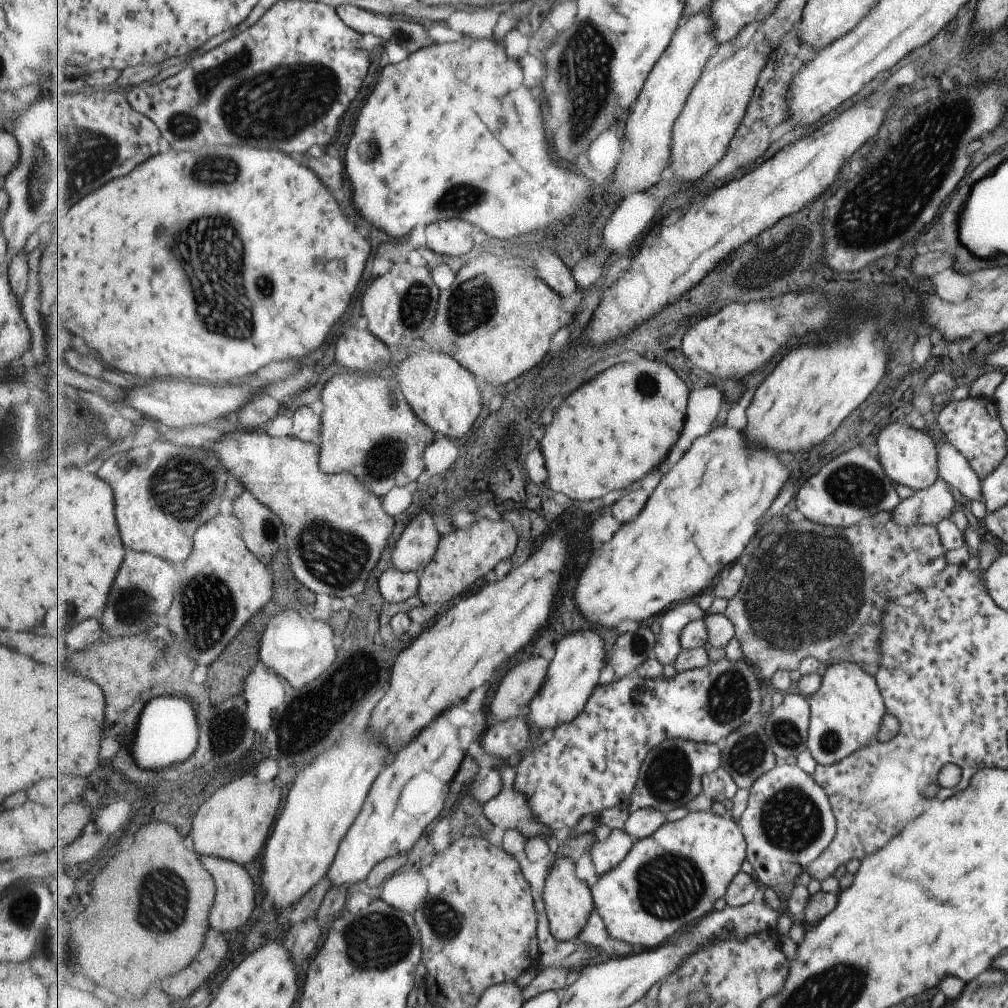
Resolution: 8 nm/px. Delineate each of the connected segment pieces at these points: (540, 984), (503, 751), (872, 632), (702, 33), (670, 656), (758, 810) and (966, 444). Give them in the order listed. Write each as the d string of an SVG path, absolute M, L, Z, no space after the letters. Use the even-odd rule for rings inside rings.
M561 966L561 968L543 967L531 983L523 987L525 1002L531 998L537 998L539 994L545 994L545 992L562 993L570 985L569 974L571 975L571 968L565 968L565 966Z
M527 713L493 723L491 730L481 738L481 746L487 755L507 758L517 752L531 748L535 743L531 736L531 726L527 724Z
M799 520L799 522L787 522L781 530L765 536L765 540L761 542L761 546L755 550L755 560L749 564L749 570L746 570L746 577L742 584L741 590L728 602L728 609L725 614L727 618L733 622L736 628L736 637L741 641L747 659L752 665L757 667L757 672L762 679L764 687L770 688L770 679L777 670L791 672L798 670L801 663L808 656L815 657L821 664L837 660L837 662L847 661L854 662L857 666L862 667L867 674L874 676L878 673L879 662L876 657L876 647L878 643L879 632L881 632L881 614L883 614L883 606L887 604L887 600L893 598L901 598L910 592L919 590L923 586L933 586L937 580L937 574L945 568L945 548L941 545L939 535L935 528L935 524L915 524L915 526L899 526L897 522L885 522L883 526L863 526L863 524L855 524L849 527L833 528L821 526L815 522L807 522L807 520Z
M705 8L703 13L681 18L671 44L654 66L642 94L634 102L620 133L620 159L614 175L609 179L613 184L620 184L613 192L615 198L623 198L635 190L649 190L651 186L659 184L661 174L665 172L672 156L671 147L678 118L682 116L691 91L712 55L719 50L720 44L712 35L714 24L708 14L708 8Z
M687 600L660 616L661 630L654 648L659 662L665 666L673 665L684 649L680 643L682 628L691 621L703 619L706 615L707 612L701 610L696 601Z
M779 761L753 784L747 810L739 824L748 843L747 860L763 888L785 886L788 890L827 849L837 829L831 808L829 796L812 774L807 774L796 764L788 766Z
M968 397L942 405L937 414L937 424L947 442L953 444L953 448L967 460L969 468L980 480L995 470L997 464L1007 455L1005 449L1007 438L999 422L995 402L991 398Z

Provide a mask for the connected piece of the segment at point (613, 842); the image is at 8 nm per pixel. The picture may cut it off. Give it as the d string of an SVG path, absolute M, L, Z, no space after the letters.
M614 830L605 842L595 842L591 855L597 868L597 876L601 877L616 868L631 852L635 839L625 830Z

